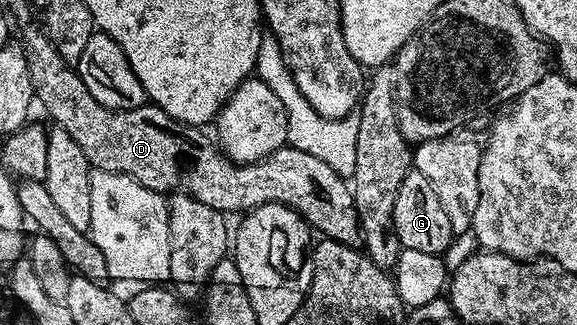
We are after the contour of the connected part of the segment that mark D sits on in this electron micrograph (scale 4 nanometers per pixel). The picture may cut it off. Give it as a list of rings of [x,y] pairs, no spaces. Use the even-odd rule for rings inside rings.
[[[34,23],[23,25],[20,46],[28,61],[28,77],[32,77],[32,89],[37,106],[39,108],[42,106],[54,118],[53,126],[64,129],[64,133],[68,133],[68,137],[72,137],[72,141],[80,145],[80,150],[84,153],[84,157],[88,157],[93,170],[131,175],[150,191],[181,192],[183,195],[191,195],[196,201],[204,201],[204,205],[223,213],[231,213],[230,211],[245,213],[265,203],[291,206],[301,215],[306,226],[319,236],[349,247],[359,246],[360,228],[351,184],[334,169],[324,165],[324,161],[312,157],[312,153],[300,153],[300,149],[283,145],[256,163],[233,163],[222,154],[217,142],[211,136],[209,139],[208,136],[201,135],[203,133],[201,130],[174,122],[166,116],[164,109],[147,105],[131,111],[113,111],[100,105],[100,101],[96,101],[96,97],[88,93],[77,70],[66,63],[64,57],[60,57],[56,45],[39,24],[38,27]]]

